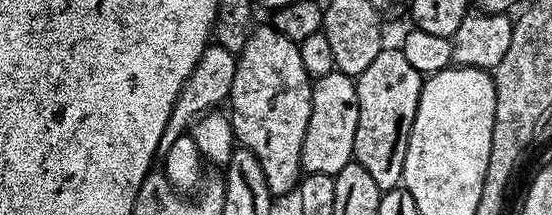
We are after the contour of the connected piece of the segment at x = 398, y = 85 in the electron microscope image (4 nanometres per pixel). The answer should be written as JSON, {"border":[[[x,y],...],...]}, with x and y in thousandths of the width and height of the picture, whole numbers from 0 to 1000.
{"border":[[[692,228],[685,247],[685,265],[678,265],[678,284],[670,284],[670,302],[649,353],[643,353],[645,428],[649,433],[649,600],[641,619],[641,693],[638,716],[643,753],[656,767],[656,786],[663,786],[663,805],[670,805],[670,823],[678,823],[678,860],[688,870],[690,893],[708,888],[726,865],[732,828],[732,735],[736,730],[736,674],[739,670],[739,623],[750,581],[750,526],[757,526],[757,470],[761,437],[768,409],[770,353],[757,340],[757,321],[750,321],[750,302],[743,302],[743,284],[736,284],[736,265],[726,237],[717,228]]]}

